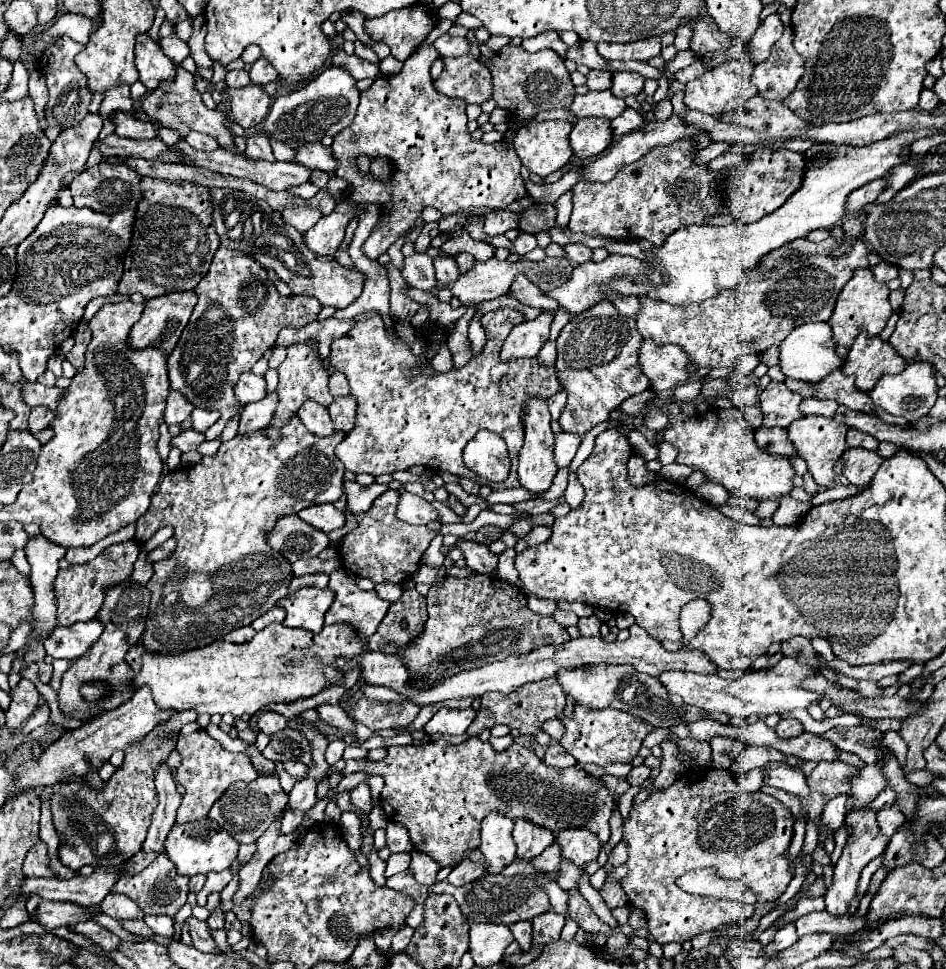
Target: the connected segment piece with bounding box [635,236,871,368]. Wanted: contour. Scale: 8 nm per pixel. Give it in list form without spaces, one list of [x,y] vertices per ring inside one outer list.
[[[799,238],[795,242],[789,242],[787,246],[781,246],[779,250],[773,250],[771,254],[763,256],[758,265],[741,276],[739,286],[731,290],[721,290],[715,298],[709,298],[707,302],[699,304],[687,304],[685,306],[673,306],[663,300],[653,300],[649,296],[643,296],[641,310],[637,314],[637,330],[643,338],[651,338],[655,344],[677,344],[691,354],[695,366],[709,366],[709,368],[721,368],[721,366],[735,366],[735,362],[745,354],[761,354],[771,346],[779,346],[785,336],[807,322],[827,322],[833,314],[835,300],[845,286],[845,282],[853,276],[857,268],[869,268],[869,246],[863,240],[853,238],[825,238],[823,242],[809,242],[807,238]]]

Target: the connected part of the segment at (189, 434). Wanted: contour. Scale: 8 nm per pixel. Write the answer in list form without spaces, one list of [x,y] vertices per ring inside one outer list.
[[[191,428],[191,430],[183,430],[179,436],[171,438],[171,446],[179,448],[181,452],[189,452],[189,450],[195,450],[203,440],[205,440],[205,436]]]

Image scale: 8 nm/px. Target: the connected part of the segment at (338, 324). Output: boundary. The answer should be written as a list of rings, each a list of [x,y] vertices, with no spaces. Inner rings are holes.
[[[327,318],[323,322],[313,320],[299,330],[291,330],[291,328],[281,330],[275,340],[275,346],[289,348],[299,342],[313,342],[319,358],[327,360],[329,352],[331,352],[331,344],[337,338],[341,338],[343,334],[347,334],[347,330],[351,330],[351,324],[355,324],[355,322],[353,320],[337,320],[337,318]]]

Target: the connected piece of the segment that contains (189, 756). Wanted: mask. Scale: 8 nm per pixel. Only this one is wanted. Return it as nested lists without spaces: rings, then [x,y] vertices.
[[[197,730],[187,736],[179,736],[175,750],[181,754],[181,764],[175,770],[175,780],[185,786],[185,796],[181,800],[181,806],[177,810],[177,822],[191,822],[199,818],[207,818],[207,812],[211,810],[213,802],[237,780],[251,782],[259,776],[259,772],[253,768],[251,760],[245,754],[233,754],[227,752],[217,740],[213,740],[205,730]]]

